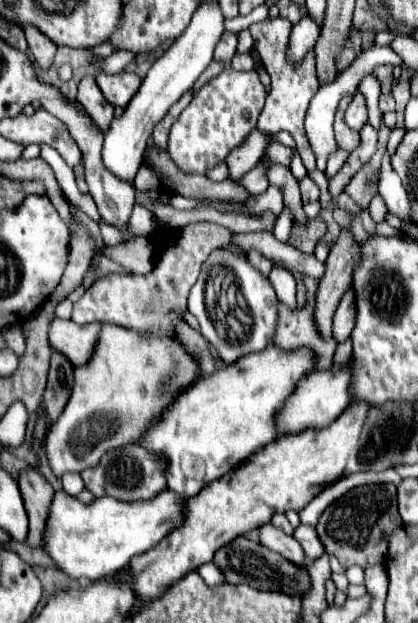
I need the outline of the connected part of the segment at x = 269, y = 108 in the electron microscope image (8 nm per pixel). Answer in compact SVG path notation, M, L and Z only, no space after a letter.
M274 18L274 20L258 22L258 24L252 24L248 30L254 38L254 50L260 54L264 68L272 78L272 92L266 98L264 110L258 118L258 130L262 130L266 134L276 134L282 130L290 132L298 144L298 152L302 156L306 170L314 170L316 158L314 158L314 152L310 150L310 142L306 138L306 130L304 130L304 118L306 118L310 98L320 88L318 78L316 78L316 68L314 68L314 52L308 50L308 54L302 58L302 62L290 62L288 60L288 42L290 42L292 24L286 18Z

